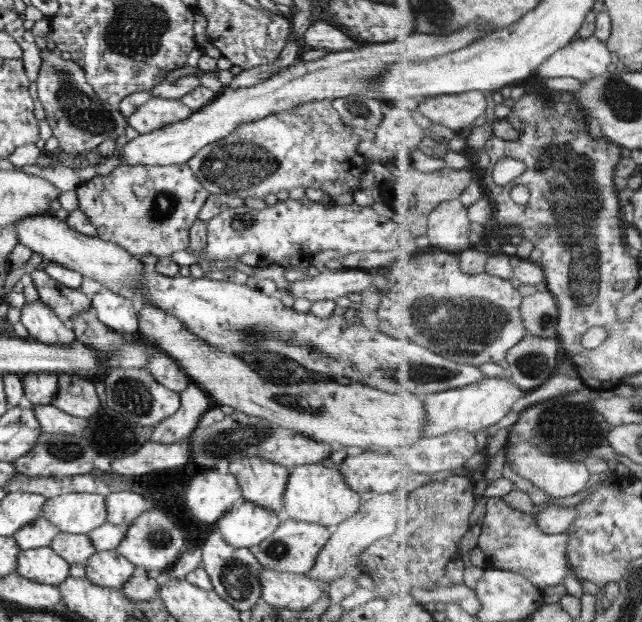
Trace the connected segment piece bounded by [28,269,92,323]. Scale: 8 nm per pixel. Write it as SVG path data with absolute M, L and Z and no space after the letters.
M29 269L28 279L39 294L39 299L67 323L68 319L91 311L91 300L82 290L72 290L51 278L44 270Z

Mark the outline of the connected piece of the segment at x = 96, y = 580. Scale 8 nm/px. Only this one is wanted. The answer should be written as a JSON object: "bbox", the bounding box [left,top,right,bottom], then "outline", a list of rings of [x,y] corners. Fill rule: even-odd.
{"bbox":[85,549,135,589],"outline":[[[115,549],[97,551],[85,564],[86,578],[92,584],[121,589],[134,574],[135,567]]]}

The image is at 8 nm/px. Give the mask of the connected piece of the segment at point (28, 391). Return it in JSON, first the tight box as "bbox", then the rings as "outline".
{"bbox":[21,373,59,405],"outline":[[[27,373],[21,376],[24,396],[32,405],[48,405],[54,401],[59,387],[57,373]]]}

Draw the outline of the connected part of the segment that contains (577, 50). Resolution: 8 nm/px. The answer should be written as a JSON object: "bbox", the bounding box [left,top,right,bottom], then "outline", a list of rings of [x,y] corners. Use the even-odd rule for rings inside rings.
{"bbox":[538,34,614,82],"outline":[[[594,34],[579,38],[543,62],[538,74],[545,78],[574,76],[586,82],[602,76],[614,62],[614,51],[603,38]]]}

